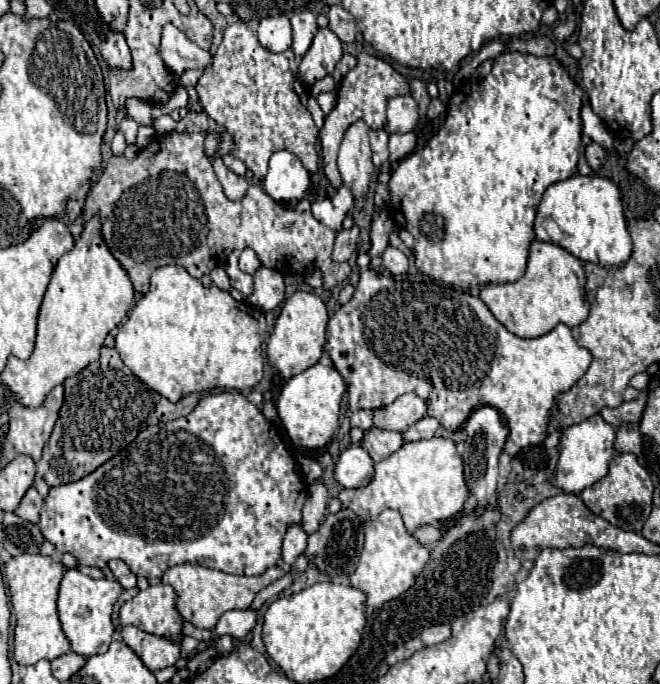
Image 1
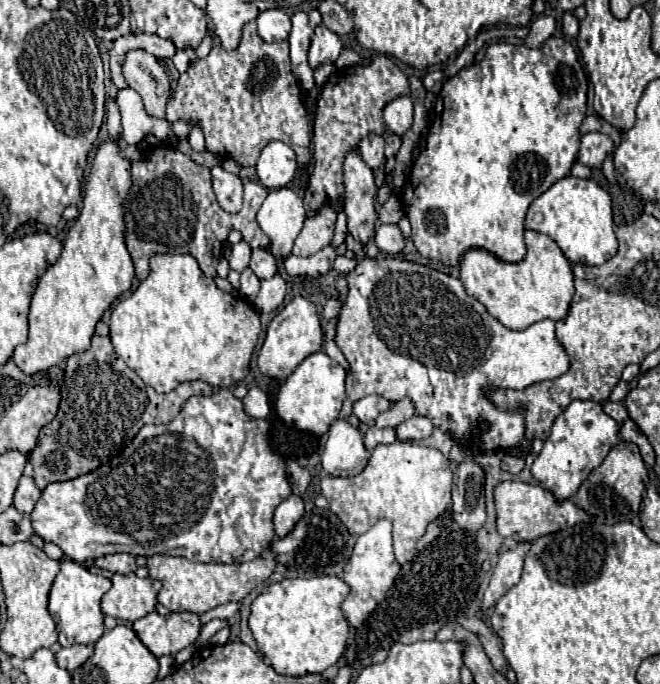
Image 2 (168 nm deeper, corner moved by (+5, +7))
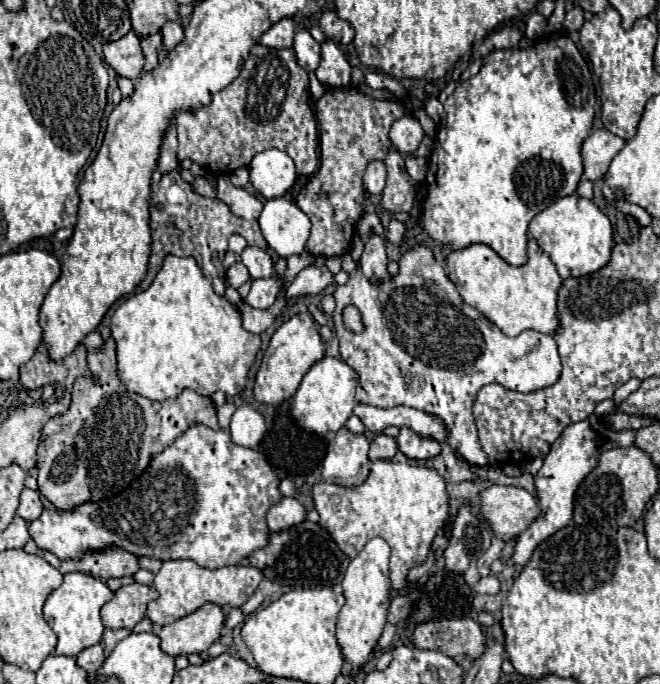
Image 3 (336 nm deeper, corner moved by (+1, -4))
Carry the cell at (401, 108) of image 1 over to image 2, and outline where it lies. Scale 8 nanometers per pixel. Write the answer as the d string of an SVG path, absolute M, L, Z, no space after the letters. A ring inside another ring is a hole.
M397 97L383 109L387 129L395 135L403 135L413 123L413 103L409 97Z

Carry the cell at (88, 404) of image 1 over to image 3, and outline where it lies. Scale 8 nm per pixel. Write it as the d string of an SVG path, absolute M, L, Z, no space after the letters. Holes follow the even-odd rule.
M109 338L101 350L87 352L87 366L95 378L81 376L75 380L69 410L45 424L37 450L39 492L57 510L113 496L147 468L147 460L151 460L155 452L167 448L191 424L203 422L209 428L219 428L211 398L193 390L183 390L175 400L165 402L129 392L117 374L113 338Z

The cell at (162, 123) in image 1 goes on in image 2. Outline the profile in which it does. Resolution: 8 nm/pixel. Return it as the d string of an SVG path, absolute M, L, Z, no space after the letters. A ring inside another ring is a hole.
M253 21L245 23L241 43L235 51L225 51L221 47L213 47L205 59L193 61L189 65L189 69L185 73L181 73L177 87L173 91L173 97L167 103L165 119L169 123L185 121L189 125L197 121L205 135L205 149L223 159L235 159L243 167L255 167L255 163L261 155L261 149L273 139L287 143L295 151L297 163L305 165L311 159L311 125L307 119L307 111L301 103L299 81L291 73L289 41L265 43L257 35L257 27Z

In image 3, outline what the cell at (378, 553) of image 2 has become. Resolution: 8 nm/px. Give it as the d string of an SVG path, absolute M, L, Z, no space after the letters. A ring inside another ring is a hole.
M373 538L365 548L351 560L347 574L343 578L345 606L337 620L337 640L341 644L345 662L351 666L361 666L373 654L373 648L387 624L391 606L391 578L389 578L389 554L391 548L383 538Z

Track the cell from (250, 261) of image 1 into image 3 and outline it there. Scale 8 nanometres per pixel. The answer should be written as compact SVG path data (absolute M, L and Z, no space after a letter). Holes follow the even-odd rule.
M235 262L229 270L227 270L227 282L233 286L233 288L239 288L241 284L245 284L249 280L249 270L241 264L241 262Z

